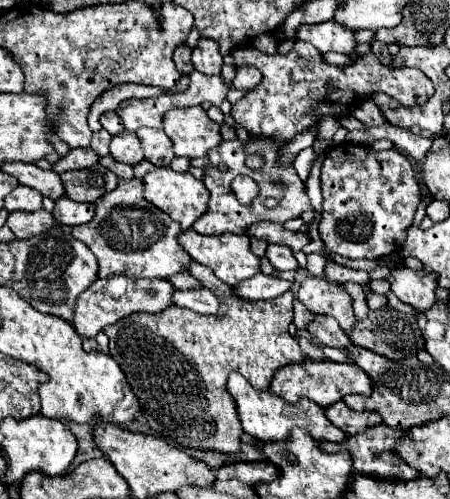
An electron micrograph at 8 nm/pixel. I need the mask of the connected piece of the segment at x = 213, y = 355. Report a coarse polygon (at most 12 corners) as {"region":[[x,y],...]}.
{"region":[[190,273],[216,315],[172,305],[104,329],[156,437],[240,453],[228,375],[266,391],[302,363],[294,293],[246,301]]}

